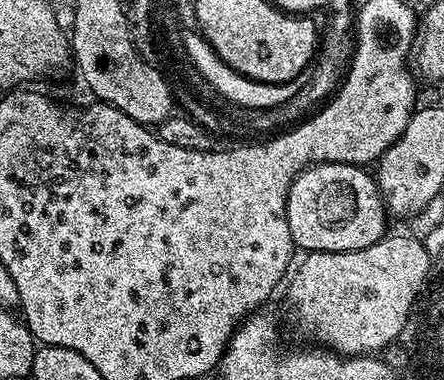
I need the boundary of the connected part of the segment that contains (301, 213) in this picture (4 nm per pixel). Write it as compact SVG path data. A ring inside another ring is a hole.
M321 161L318 165L309 165L295 177L292 187L288 191L286 200L286 222L288 231L292 231L292 239L299 250L309 251L312 253L343 253L344 251L360 251L364 247L372 247L381 237L387 236L386 217L388 210L385 201L382 200L382 193L378 190L377 182L373 176L366 174L367 170L360 165L345 165L344 163L332 163L331 161Z

